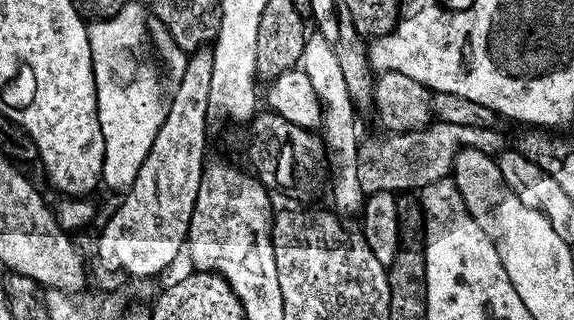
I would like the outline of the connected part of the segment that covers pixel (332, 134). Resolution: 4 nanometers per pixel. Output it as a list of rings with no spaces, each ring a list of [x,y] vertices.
[[[312,32],[305,37],[303,52],[300,55],[300,69],[310,79],[315,94],[321,102],[321,133],[326,147],[328,169],[332,174],[332,198],[335,211],[342,216],[357,215],[363,208],[366,193],[358,179],[357,150],[360,137],[356,130],[356,105],[350,98],[342,66],[334,55],[334,50],[320,33]]]

